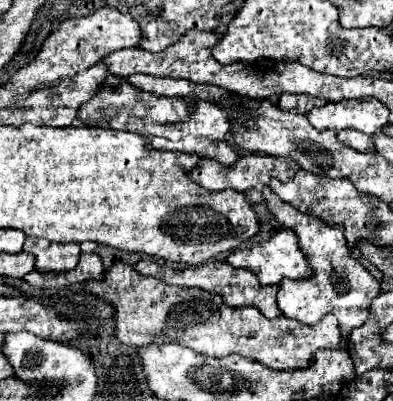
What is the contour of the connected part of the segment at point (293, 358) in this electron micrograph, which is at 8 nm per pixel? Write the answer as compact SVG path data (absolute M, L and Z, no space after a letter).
M129 264L111 266L105 272L103 282L85 282L83 290L95 298L103 298L113 306L113 334L129 346L175 342L213 358L225 358L235 352L273 370L297 370L307 368L317 350L335 350L343 340L339 322L331 314L313 326L299 324L287 316L269 320L253 306L231 308L211 292L169 286L157 278L141 276Z

